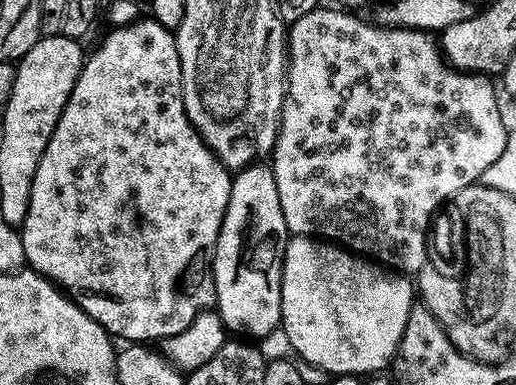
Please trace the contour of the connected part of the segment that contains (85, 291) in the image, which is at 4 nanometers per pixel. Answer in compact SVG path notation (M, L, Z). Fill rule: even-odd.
M140 17L134 23L129 23L123 27L114 27L110 29L102 44L95 49L94 52L85 56L82 72L76 81L76 85L72 89L72 93L66 102L64 113L60 113L56 129L52 133L52 137L48 141L48 145L44 149L44 157L40 157L40 165L36 165L36 177L32 177L32 193L28 201L28 213L24 217L20 234L24 241L24 253L26 254L26 263L29 270L38 271L46 279L50 279L53 283L58 284L63 291L69 295L70 299L76 305L80 305L80 309L84 309L84 313L88 313L88 317L92 317L92 321L96 321L104 330L110 332L111 336L117 337L122 341L161 341L170 339L176 333L184 333L184 329L188 329L188 325L192 325L192 321L200 314L200 312L215 306L214 301L214 246L220 237L220 225L224 221L224 213L228 205L228 197L230 196L230 181L232 175L224 164L214 156L212 149L200 137L200 133L192 125L192 121L188 117L188 113L184 109L184 97L182 96L182 74L180 73L180 53L178 52L178 41L175 32L169 31L164 25L160 25L153 17Z

